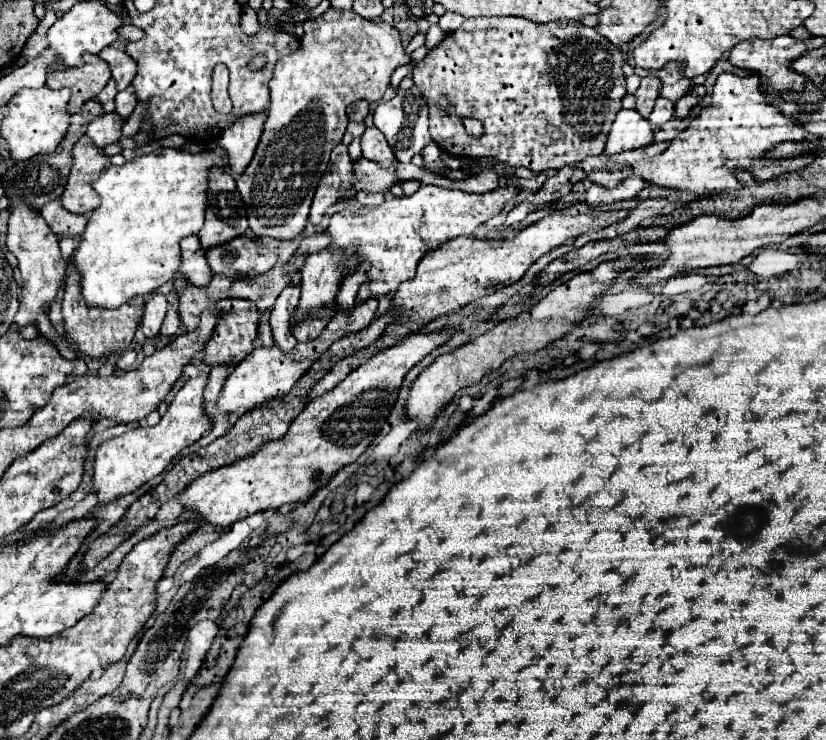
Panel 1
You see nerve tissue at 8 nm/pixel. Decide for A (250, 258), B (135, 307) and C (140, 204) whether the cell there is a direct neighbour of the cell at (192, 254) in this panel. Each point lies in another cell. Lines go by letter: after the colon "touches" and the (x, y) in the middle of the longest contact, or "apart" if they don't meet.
A: touches (207, 263)
B: apart
C: touches (180, 250)

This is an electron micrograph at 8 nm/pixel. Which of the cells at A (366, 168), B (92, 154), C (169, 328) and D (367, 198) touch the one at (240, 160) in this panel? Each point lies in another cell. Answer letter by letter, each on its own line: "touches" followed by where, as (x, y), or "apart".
A: apart
B: apart
C: apart
D: apart

